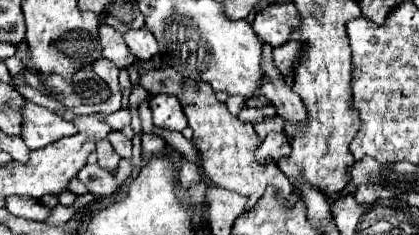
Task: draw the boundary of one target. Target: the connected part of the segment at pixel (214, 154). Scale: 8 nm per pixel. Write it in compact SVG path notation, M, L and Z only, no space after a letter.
M163 66L161 70L147 70L139 76L141 86L149 94L173 94L179 98L185 116L189 120L189 126L193 130L193 144L197 146L201 154L201 170L203 174L213 180L221 188L231 188L239 192L241 196L249 198L247 210L255 206L255 200L263 196L267 186L277 188L277 196L281 202L295 202L293 186L287 180L287 176L277 170L273 160L267 160L267 164L261 164L253 158L253 150L259 146L259 136L253 130L253 124L241 122L237 116L233 116L225 104L221 104L213 92L213 88L205 82L195 82L195 80L185 80L179 72L175 72L171 66Z

